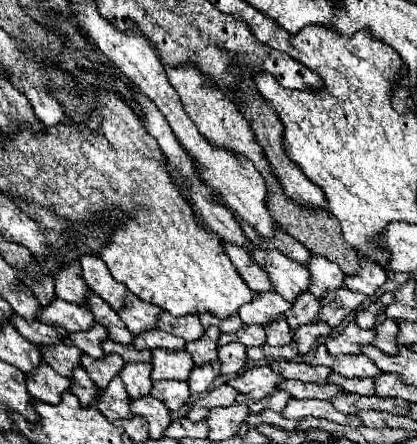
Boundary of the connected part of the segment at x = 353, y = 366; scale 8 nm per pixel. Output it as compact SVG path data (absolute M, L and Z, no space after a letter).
M318 345L312 365L326 365L334 373L340 373L344 377L376 377L382 371L376 367L374 361L370 361L366 355L330 355L324 345Z

